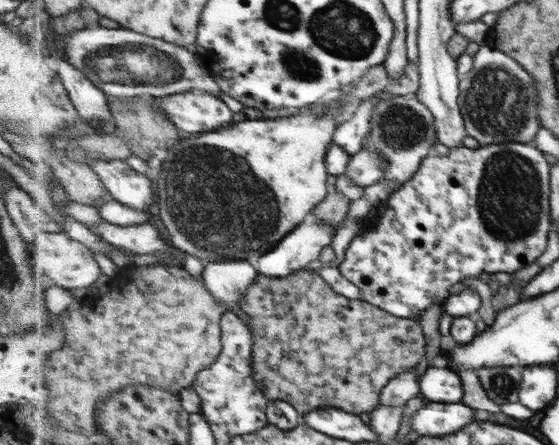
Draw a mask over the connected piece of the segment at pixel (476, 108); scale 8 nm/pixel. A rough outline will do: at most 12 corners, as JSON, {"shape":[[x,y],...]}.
{"shape":[[484,44],[458,106],[480,146],[533,144],[530,71]]}

